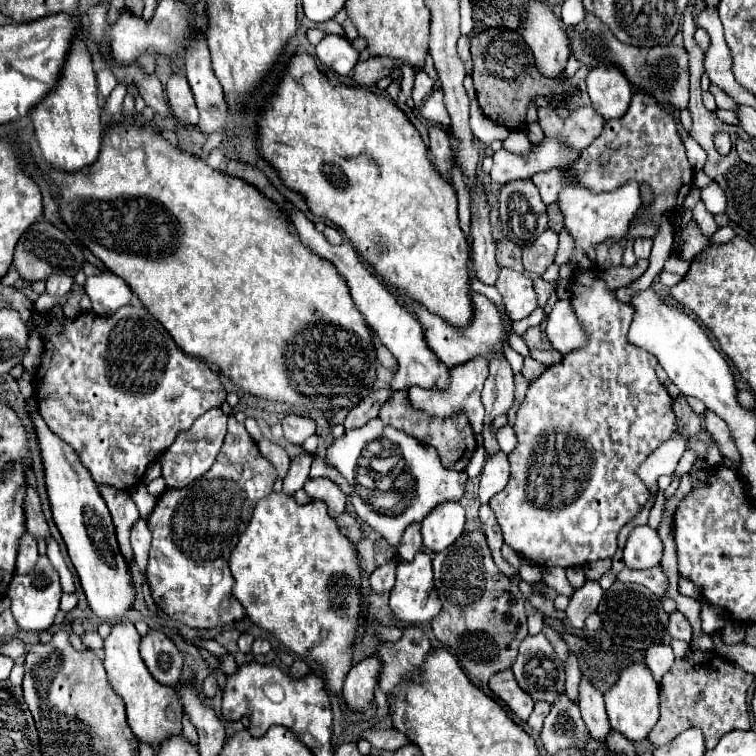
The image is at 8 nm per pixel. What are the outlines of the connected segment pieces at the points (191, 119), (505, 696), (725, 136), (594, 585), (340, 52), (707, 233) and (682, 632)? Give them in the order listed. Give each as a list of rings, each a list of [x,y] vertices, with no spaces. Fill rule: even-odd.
[[[173,73],[165,85],[165,93],[167,93],[167,101],[171,105],[175,121],[185,127],[195,127],[199,115],[197,115],[195,99],[185,75]]]
[[[505,669],[505,671],[499,671],[497,675],[493,675],[489,679],[489,687],[523,721],[531,715],[535,701],[523,689],[519,689],[511,669]]]
[[[721,129],[721,133],[715,135],[715,149],[717,149],[721,155],[727,155],[727,153],[731,151],[731,145],[733,145],[733,143],[731,143],[729,133]]]
[[[587,581],[581,589],[577,589],[571,597],[571,603],[567,607],[567,619],[571,623],[571,627],[575,629],[583,629],[585,627],[585,619],[597,611],[599,603],[603,597],[603,589],[599,587],[597,581]]]
[[[327,35],[317,47],[317,57],[323,65],[331,67],[339,75],[349,75],[359,61],[359,51],[343,35]]]
[[[697,203],[697,205],[693,207],[693,221],[697,223],[697,227],[699,227],[699,231],[703,233],[703,237],[711,239],[711,237],[715,235],[715,231],[717,231],[717,223],[715,223],[713,215],[705,209],[705,205]]]
[[[673,611],[673,613],[669,615],[669,625],[667,625],[667,629],[669,629],[671,637],[683,639],[683,641],[691,643],[691,635],[693,635],[693,633],[691,633],[691,625],[689,625],[689,621],[687,621],[687,617],[685,617],[683,613]]]

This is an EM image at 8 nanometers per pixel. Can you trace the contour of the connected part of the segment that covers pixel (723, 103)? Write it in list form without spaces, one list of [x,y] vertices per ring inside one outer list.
[[[711,85],[711,89],[709,89],[709,91],[711,91],[711,95],[715,97],[715,101],[717,101],[717,107],[719,107],[719,109],[729,109],[729,111],[731,111],[731,109],[735,109],[735,107],[737,107],[737,103],[735,103],[727,93],[723,93],[723,89],[719,89],[717,85]]]

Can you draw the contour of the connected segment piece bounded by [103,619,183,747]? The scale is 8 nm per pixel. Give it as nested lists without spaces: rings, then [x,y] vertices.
[[[129,619],[113,623],[111,635],[105,639],[103,663],[105,663],[105,671],[109,673],[109,681],[113,689],[117,689],[117,693],[125,701],[131,731],[139,741],[157,747],[165,737],[181,735],[183,707],[173,687],[157,685],[157,681],[149,677],[149,671],[145,669],[145,663],[141,661],[141,655],[139,655],[139,641],[141,641],[141,635],[137,633],[135,625]]]

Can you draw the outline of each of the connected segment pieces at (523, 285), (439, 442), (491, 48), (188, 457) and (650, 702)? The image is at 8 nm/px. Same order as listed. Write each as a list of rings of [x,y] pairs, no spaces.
[[[501,269],[495,287],[503,297],[505,311],[509,313],[511,321],[525,319],[537,309],[537,295],[533,291],[533,281],[523,273]]]
[[[401,389],[397,393],[393,393],[379,411],[379,417],[387,421],[387,425],[393,425],[397,429],[405,429],[405,433],[413,433],[421,443],[427,443],[431,447],[437,449],[443,467],[447,469],[455,469],[455,471],[463,471],[475,451],[475,435],[473,429],[469,425],[469,419],[465,417],[465,413],[455,413],[453,417],[431,417],[425,415],[423,411],[417,411],[411,407],[411,401],[407,397],[407,389]]]
[[[487,29],[485,33],[475,35],[471,39],[471,57],[473,83],[481,109],[489,119],[493,119],[495,123],[505,123],[509,129],[517,129],[525,121],[527,105],[535,99],[535,95],[549,95],[551,91],[557,91],[561,95],[561,101],[567,101],[569,109],[591,103],[585,89],[585,77],[589,73],[585,65],[581,65],[581,71],[577,71],[567,81],[563,81],[561,77],[549,81],[547,77],[541,77],[541,73],[537,73],[537,67],[533,65],[533,55],[529,53],[529,45],[525,45],[525,39],[515,31]]]
[[[209,409],[209,413],[201,415],[191,429],[185,433],[179,433],[175,443],[169,447],[169,453],[163,453],[161,457],[161,467],[163,467],[163,479],[165,479],[165,489],[183,489],[197,477],[201,477],[209,467],[213,465],[225,437],[227,429],[227,415],[221,409]]]
[[[633,663],[625,667],[619,673],[617,683],[605,693],[605,707],[613,729],[633,743],[647,739],[649,731],[655,727],[659,719],[659,691],[661,687],[653,679],[653,673],[645,663]]]

